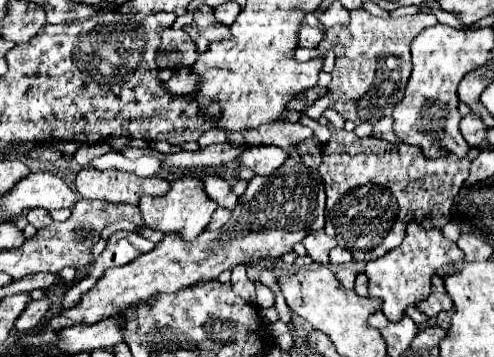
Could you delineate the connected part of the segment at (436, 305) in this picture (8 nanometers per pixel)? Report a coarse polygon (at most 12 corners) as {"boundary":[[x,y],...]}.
{"boundary":[[434,275],[432,293],[418,309],[426,317],[436,317],[450,309],[450,299],[442,299],[442,277]]}

